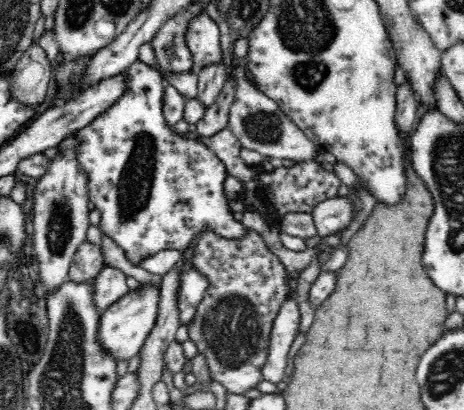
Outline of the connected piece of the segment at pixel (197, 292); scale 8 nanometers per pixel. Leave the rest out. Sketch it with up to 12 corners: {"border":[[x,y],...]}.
{"border":[[182,269],[178,285],[178,322],[193,321],[208,278]]}

